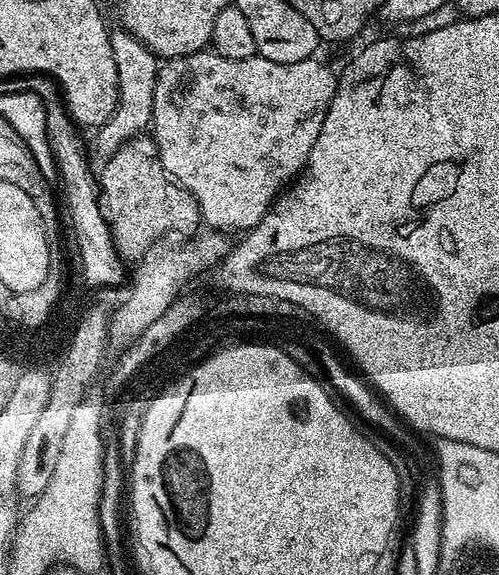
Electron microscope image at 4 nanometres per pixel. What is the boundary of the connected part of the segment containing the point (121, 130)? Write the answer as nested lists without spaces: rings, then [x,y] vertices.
[[[114,27],[109,33],[109,41],[111,42],[111,54],[115,54],[117,105],[111,114],[111,118],[107,118],[107,122],[103,122],[95,132],[97,152],[101,155],[101,158],[107,158],[111,154],[115,154],[115,150],[119,150],[119,146],[123,146],[123,142],[127,142],[133,136],[142,135],[152,125],[153,107],[155,106],[155,82],[159,71],[158,57],[154,56],[151,50],[147,50],[147,46],[143,46],[143,42],[139,42],[139,38],[135,38],[124,28]]]

